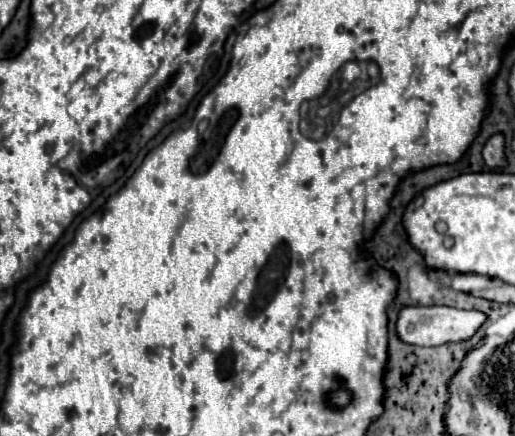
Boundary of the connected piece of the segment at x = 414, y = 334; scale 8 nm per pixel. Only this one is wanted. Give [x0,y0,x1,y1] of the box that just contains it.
[397,306,487,346]

